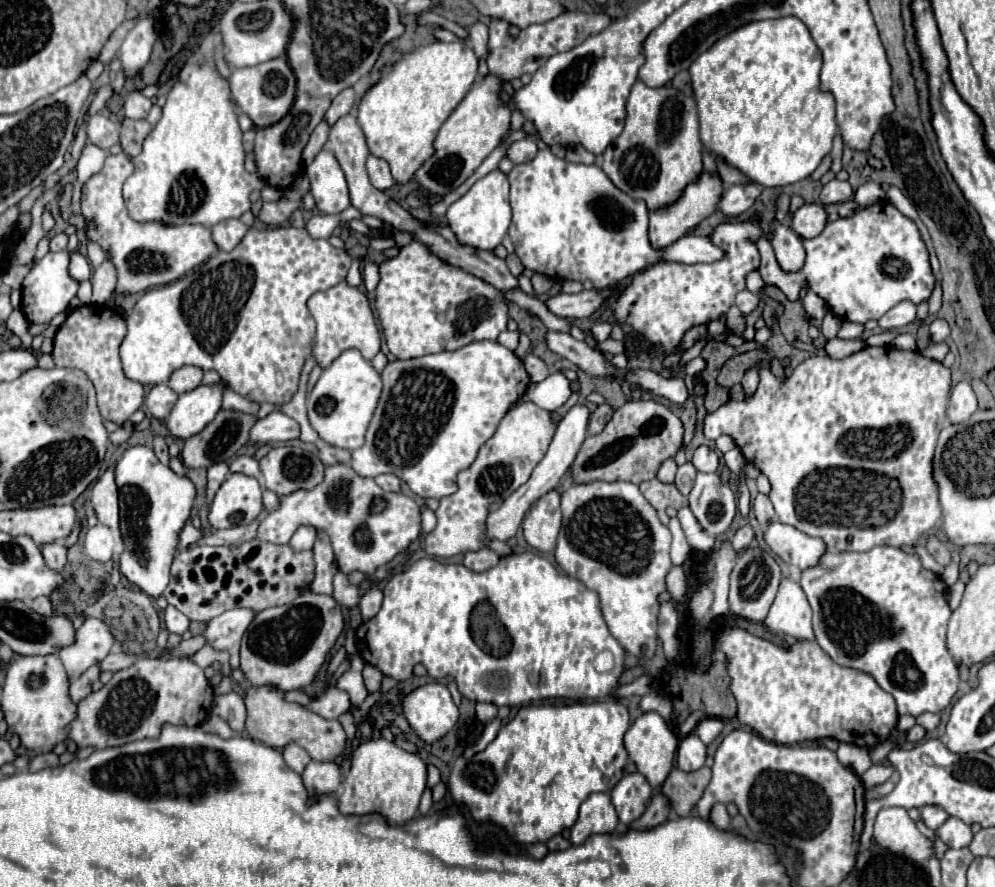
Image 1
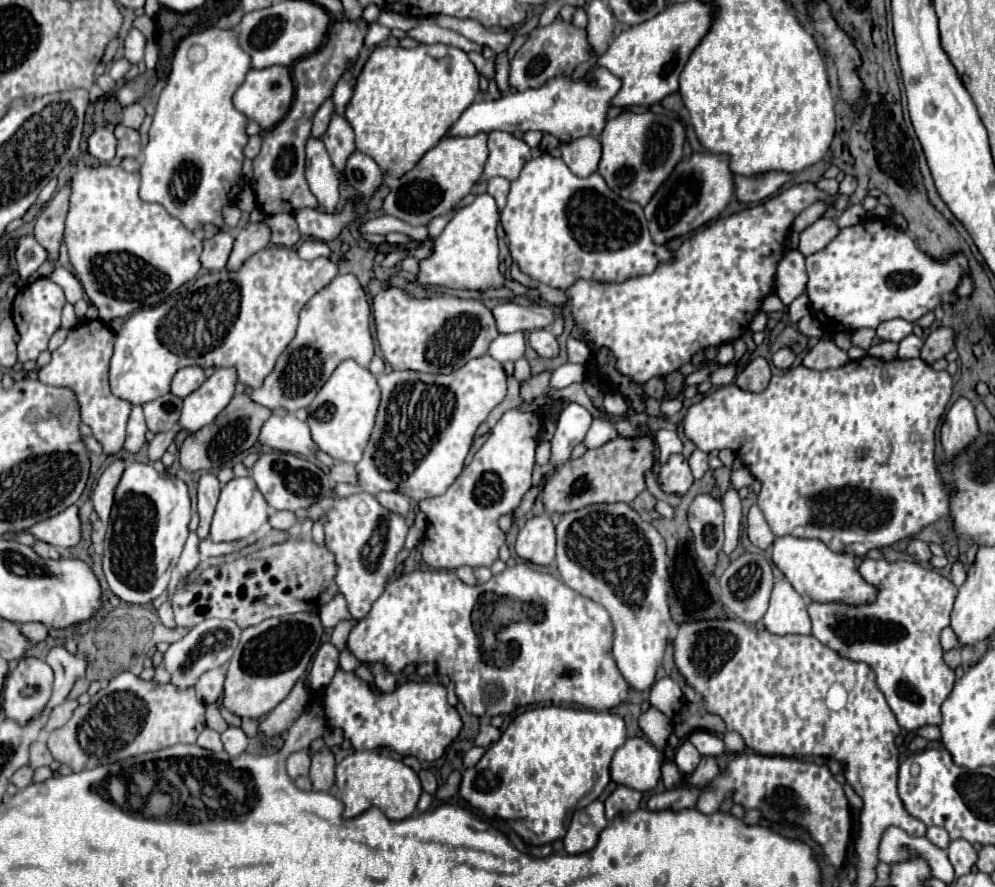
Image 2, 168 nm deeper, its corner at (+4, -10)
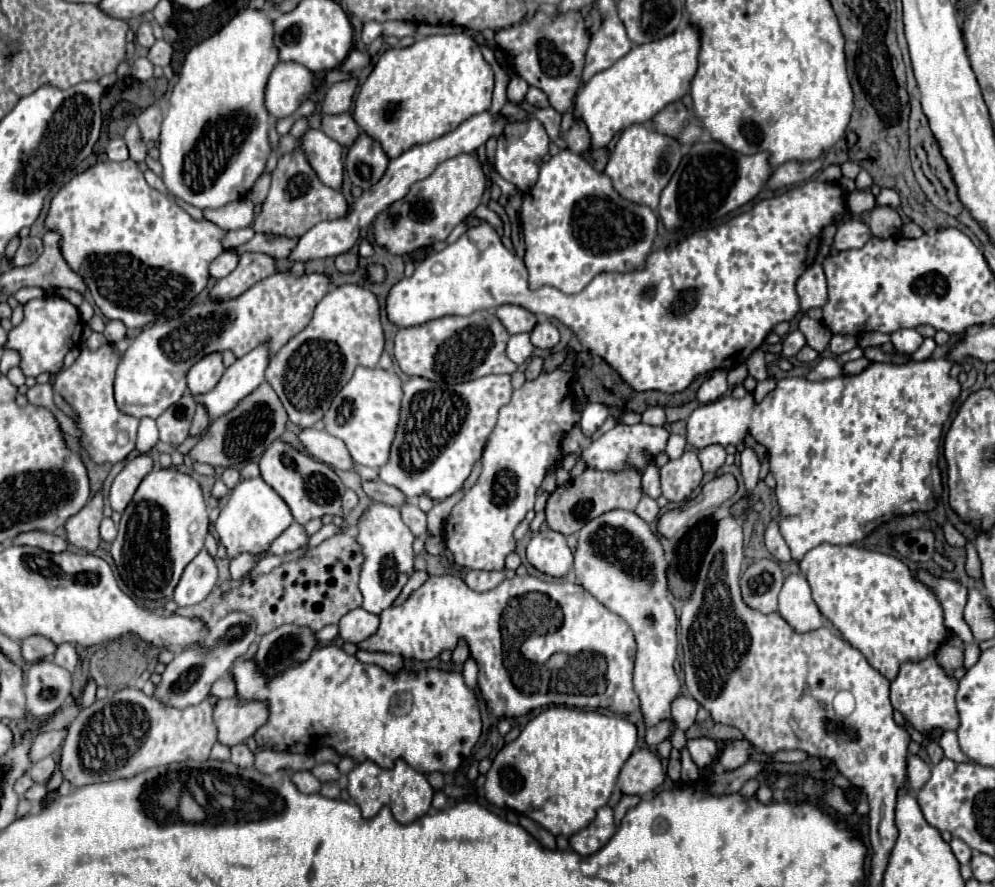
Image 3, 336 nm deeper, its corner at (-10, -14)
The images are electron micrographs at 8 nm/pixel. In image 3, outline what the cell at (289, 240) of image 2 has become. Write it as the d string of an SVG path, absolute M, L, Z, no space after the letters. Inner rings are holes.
M255 234L247 244L239 246L237 252L265 252L271 254L275 260L285 260L289 258L291 250L297 246L299 238L287 238L287 236L275 236L275 234Z

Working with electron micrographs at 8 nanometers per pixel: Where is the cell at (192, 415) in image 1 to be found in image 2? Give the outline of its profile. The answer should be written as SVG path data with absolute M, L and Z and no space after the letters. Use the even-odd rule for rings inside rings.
M233 366L217 368L195 392L191 392L185 398L179 418L181 428L193 434L201 430L201 426L213 422L217 414L233 398L235 386L237 386L237 370Z

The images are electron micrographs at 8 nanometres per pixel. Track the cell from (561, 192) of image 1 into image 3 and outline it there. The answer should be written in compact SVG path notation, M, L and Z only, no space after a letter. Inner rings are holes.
M561 150L557 156L553 156L551 160L547 160L541 170L539 170L539 180L537 184L523 194L523 208L521 208L521 224L523 224L523 234L525 234L525 266L529 270L529 286L531 288L539 288L539 286L555 286L565 294L577 294L581 292L599 272L631 272L631 270L643 270L643 266L647 264L647 256L651 252L653 246L653 238L657 238L657 216L649 206L641 206L635 202L627 202L613 186L611 186L611 178L607 178L607 174L597 172L591 168L591 164L587 160L583 160L581 156L569 152L569 150Z

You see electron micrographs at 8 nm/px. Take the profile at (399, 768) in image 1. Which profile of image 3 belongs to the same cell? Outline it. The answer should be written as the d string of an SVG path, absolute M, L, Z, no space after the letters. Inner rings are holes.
M367 760L357 764L351 772L349 772L349 796L353 798L353 802L361 808L363 818L373 818L383 806L389 806L395 820L401 824L411 824L413 820L425 816L431 808L431 800L433 800L433 788L427 782L427 776L413 770L407 762L399 760L395 762L395 766L391 770L381 768L379 764Z

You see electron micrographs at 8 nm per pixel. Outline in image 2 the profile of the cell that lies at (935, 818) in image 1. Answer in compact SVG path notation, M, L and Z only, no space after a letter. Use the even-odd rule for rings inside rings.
M931 826L931 828L927 830L927 838L929 838L935 846L939 846L939 848L943 848L943 850L947 850L947 846L949 846L949 842L951 842L947 830L943 830L943 828L939 828L939 826Z

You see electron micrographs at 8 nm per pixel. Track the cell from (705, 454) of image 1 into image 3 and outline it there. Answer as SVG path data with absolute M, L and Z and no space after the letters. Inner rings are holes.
M715 444L699 450L699 460L703 466L703 472L715 472L725 464L725 448Z

